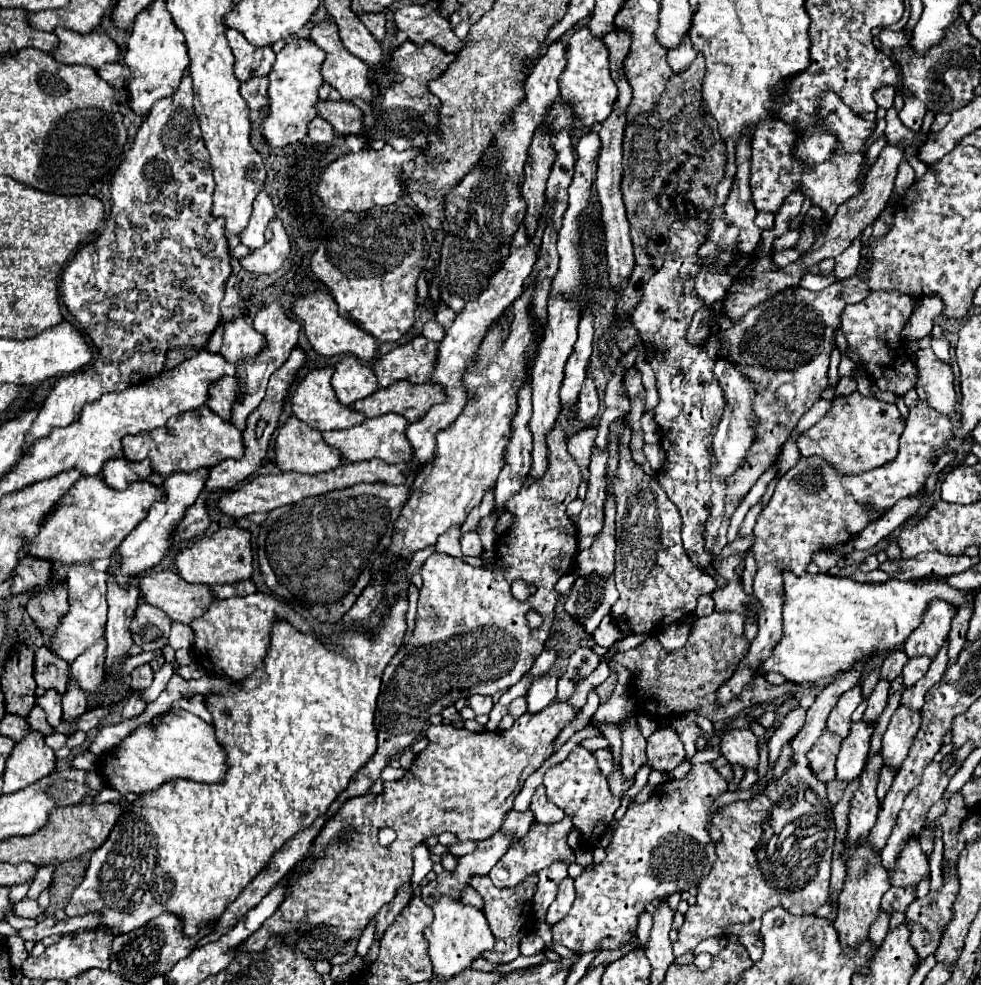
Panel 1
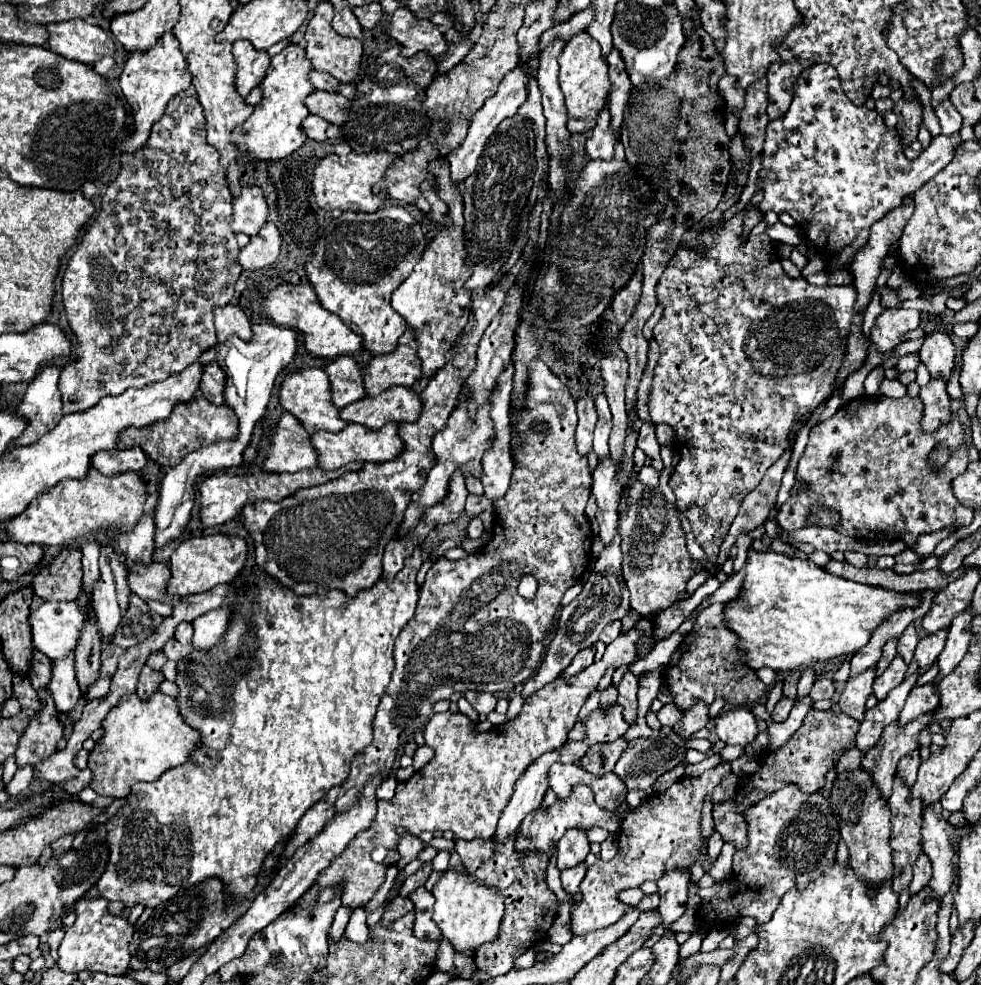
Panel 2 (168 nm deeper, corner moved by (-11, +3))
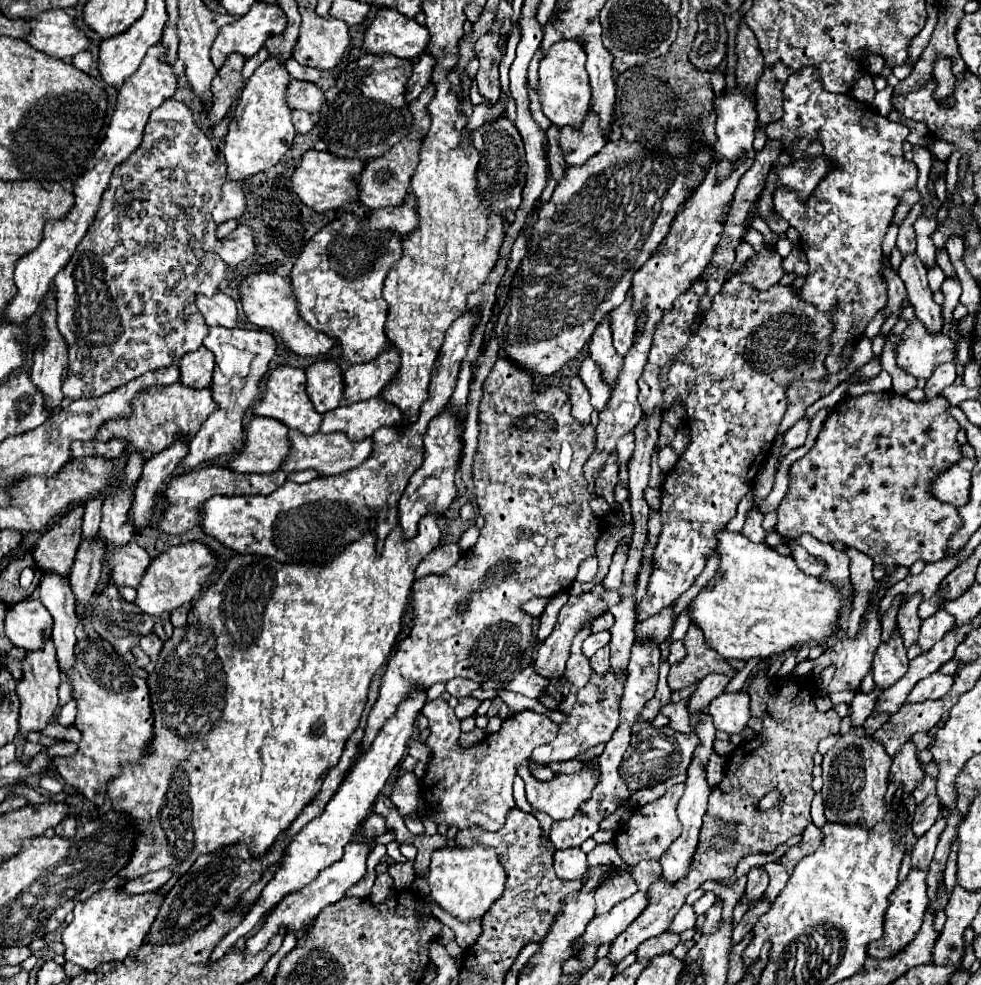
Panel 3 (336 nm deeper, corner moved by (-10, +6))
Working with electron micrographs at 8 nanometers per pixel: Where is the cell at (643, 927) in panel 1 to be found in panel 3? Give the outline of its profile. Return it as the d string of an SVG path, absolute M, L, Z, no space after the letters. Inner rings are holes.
M640 860L636 866L630 868L636 884L638 884L638 890L640 892L646 892L652 882L656 880L656 876L660 876L660 862L658 860Z

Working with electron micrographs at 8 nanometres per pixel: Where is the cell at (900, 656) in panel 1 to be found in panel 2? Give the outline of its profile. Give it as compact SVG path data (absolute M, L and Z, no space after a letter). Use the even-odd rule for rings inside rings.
M909 625L903 635L899 637L899 643L897 643L897 655L901 655L901 659L905 659L905 663L911 663L913 659L913 651L915 651L915 645L919 643L919 637L917 637L917 631L915 631L915 625Z

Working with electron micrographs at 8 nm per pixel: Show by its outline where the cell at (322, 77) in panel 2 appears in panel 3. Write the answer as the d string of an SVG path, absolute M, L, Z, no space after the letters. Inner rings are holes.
M290 58L286 62L286 68L288 68L288 74L296 80L306 80L306 82L316 82L320 78L320 70L316 68L310 68L310 66L300 66L294 58Z

